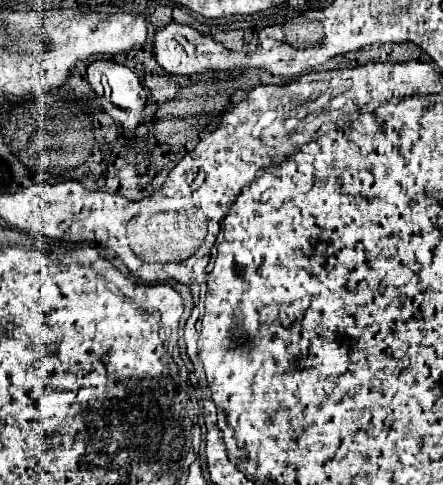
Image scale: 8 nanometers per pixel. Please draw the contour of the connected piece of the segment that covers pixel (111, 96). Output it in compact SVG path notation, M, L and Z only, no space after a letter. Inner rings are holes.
M94 61L88 65L86 69L86 77L92 85L92 89L104 97L104 111L114 119L118 121L126 131L134 131L138 125L140 125L140 119L142 119L142 111L146 107L146 91L144 87L140 85L140 79L138 75L128 69L126 65L118 65L118 63L112 63L112 61ZM106 83L108 83L108 89L106 89Z

